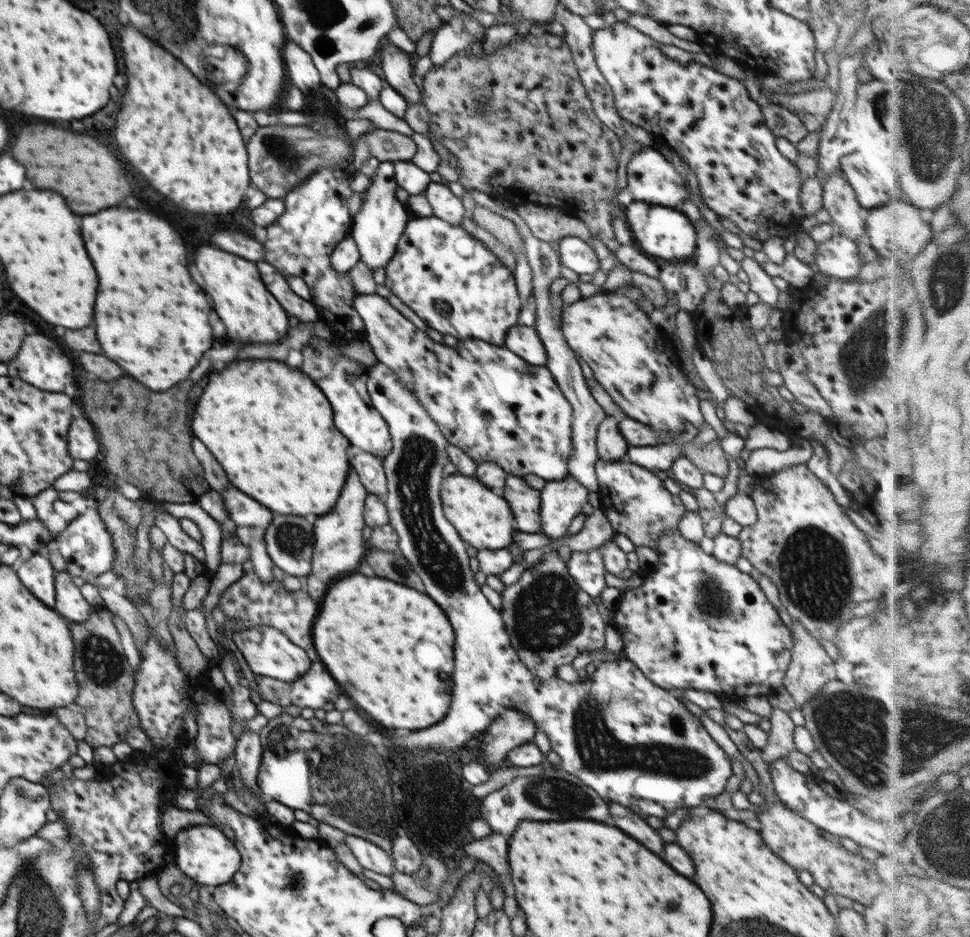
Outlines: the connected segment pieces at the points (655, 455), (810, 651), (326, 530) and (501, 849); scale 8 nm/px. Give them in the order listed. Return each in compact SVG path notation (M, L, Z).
M688 424L684 432L668 444L659 444L656 446L632 446L627 448L626 458L637 466L642 466L652 473L657 471L668 471L672 463L681 456L682 446L693 441L699 430Z
M793 620L793 630L791 661L787 668L787 674L784 675L783 685L800 709L805 702L816 696L826 683L837 678L836 669L834 669L835 662L830 659L828 652L822 647L819 640L814 638L800 621Z
M352 468L344 492L340 494L340 500L336 502L336 508L332 508L330 514L312 518L314 520L314 532L316 536L311 572L304 579L304 590L316 602L326 594L328 586L344 576L346 572L352 572L358 568L366 554L366 540L362 537L362 531L366 526L363 512L368 491L360 483L358 472Z
M500 833L476 839L466 846L460 855L477 858L489 864L496 883L504 890L505 896L514 896L514 886L510 880L508 864L508 840Z

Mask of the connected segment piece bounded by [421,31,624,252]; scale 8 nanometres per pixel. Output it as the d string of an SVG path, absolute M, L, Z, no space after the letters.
M532 31L526 34L522 39L516 40L516 38L513 38L507 46L502 47L493 54L482 52L481 56L468 57L465 52L457 53L444 64L438 66L433 65L425 74L423 81L424 87L421 91L421 98L429 113L430 134L438 139L438 141L458 158L458 166L461 172L458 182L460 182L466 190L479 190L493 197L500 194L508 194L510 188L512 188L512 184L514 184L514 182L512 182L512 168L516 170L516 166L518 166L518 170L524 170L524 172L534 174L534 180L532 180L532 182L524 182L524 184L530 184L530 188L534 190L534 198L540 198L538 202L548 202L548 204L552 204L553 208L560 208L570 215L583 220L591 233L596 237L600 237L607 243L608 248L615 252L620 246L620 242L615 237L615 221L613 218L620 209L624 209L623 206L618 205L616 199L618 192L615 192L616 182L618 182L616 169L618 168L618 159L623 147L623 140L621 140L612 129L604 126L596 117L591 100L581 81L581 76L575 67L570 48L568 48L564 37L554 36L548 32Z

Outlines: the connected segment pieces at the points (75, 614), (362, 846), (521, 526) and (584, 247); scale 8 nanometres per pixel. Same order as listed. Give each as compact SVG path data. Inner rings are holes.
M66 571L55 573L56 610L64 614L70 622L85 621L94 611L106 610L101 606L88 604L83 598L81 588L72 581Z
M346 835L343 842L365 869L389 877L395 872L393 858L383 848L354 835Z
M508 473L504 498L514 514L516 531L525 534L542 533L540 521L541 492L526 484L523 477Z
M565 236L558 241L558 254L561 265L581 274L594 275L601 269L595 250L577 236Z

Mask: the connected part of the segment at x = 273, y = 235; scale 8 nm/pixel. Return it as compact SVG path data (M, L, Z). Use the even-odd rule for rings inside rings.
M342 164L337 166L323 166L314 174L310 175L302 184L295 186L283 199L285 204L284 212L279 220L267 226L268 240L264 244L266 248L266 262L278 268L278 272L284 276L299 276L310 287L311 303L317 308L318 319L324 321L334 332L339 341L364 343L365 324L360 314L355 309L354 287L350 276L338 272L330 261L330 256L334 252L335 246L348 234L353 225L353 215L348 211L346 202L354 194L351 189L351 178Z

